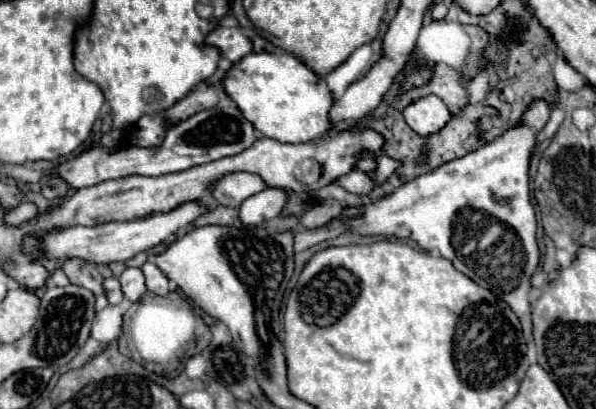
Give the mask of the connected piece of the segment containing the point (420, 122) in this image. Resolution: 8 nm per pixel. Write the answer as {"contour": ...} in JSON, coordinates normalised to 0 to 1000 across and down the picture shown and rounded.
{"contour":[[[713,235],[686,254],[676,269],[676,284],[680,284],[680,298],[710,337],[716,337],[720,328],[730,328],[757,293],[753,264],[733,235]]]}

